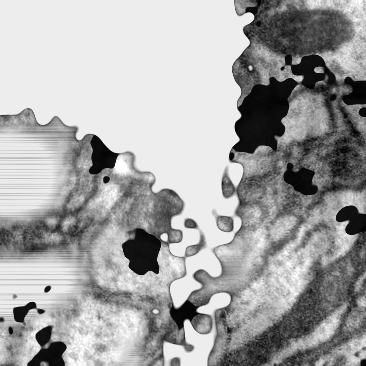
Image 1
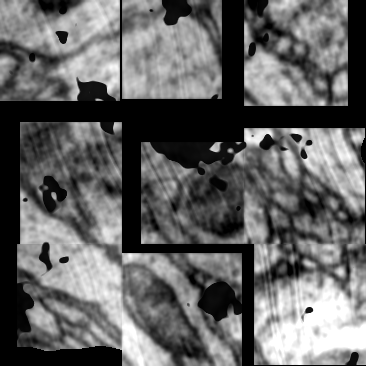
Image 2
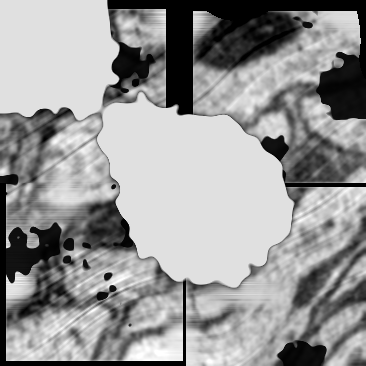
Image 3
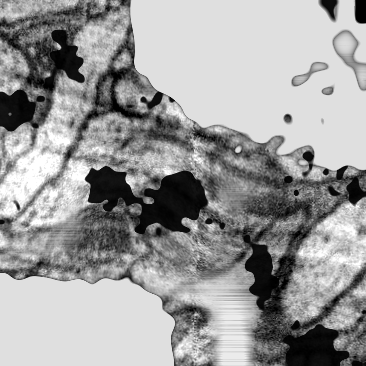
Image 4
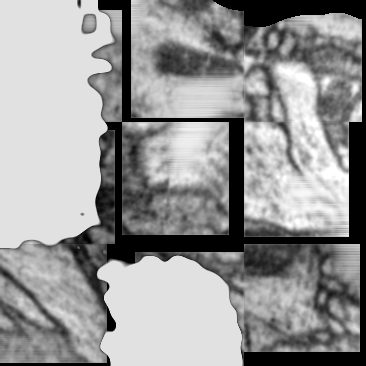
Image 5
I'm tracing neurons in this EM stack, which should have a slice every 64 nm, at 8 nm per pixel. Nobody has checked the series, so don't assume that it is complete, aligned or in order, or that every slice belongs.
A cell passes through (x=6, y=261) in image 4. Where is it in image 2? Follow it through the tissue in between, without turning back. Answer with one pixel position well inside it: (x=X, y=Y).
(x=291, y=204)

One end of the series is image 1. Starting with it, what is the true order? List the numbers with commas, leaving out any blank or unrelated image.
1, 3, 2, 5, 4

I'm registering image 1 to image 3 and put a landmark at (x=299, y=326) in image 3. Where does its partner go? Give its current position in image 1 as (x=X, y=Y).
(x=328, y=331)

